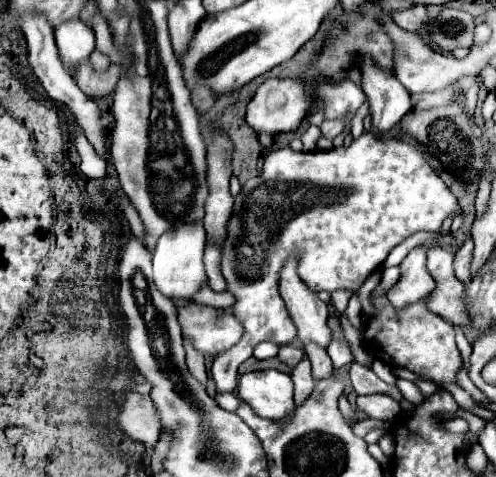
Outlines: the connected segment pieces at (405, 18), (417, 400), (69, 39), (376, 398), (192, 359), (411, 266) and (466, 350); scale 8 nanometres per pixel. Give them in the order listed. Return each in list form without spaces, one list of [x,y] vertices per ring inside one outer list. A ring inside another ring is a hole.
[[[413,6],[409,10],[395,12],[393,22],[397,22],[397,26],[401,26],[407,32],[419,34],[421,26],[427,22],[427,10],[425,10],[425,6]]]
[[[398,378],[396,380],[396,387],[399,389],[403,398],[414,405],[420,404],[425,399],[425,396],[421,394],[417,386],[411,381]]]
[[[73,18],[55,28],[55,42],[63,64],[77,64],[93,52],[95,34],[81,18]]]
[[[387,394],[357,396],[357,408],[367,416],[383,422],[393,422],[401,416],[401,406]]]
[[[183,342],[185,344],[185,352],[187,352],[187,366],[189,366],[189,372],[203,384],[207,386],[207,372],[205,372],[205,358],[201,352],[197,352],[189,342]]]
[[[417,246],[415,250],[411,250],[399,264],[399,270],[399,280],[393,284],[393,288],[387,290],[387,300],[395,310],[423,300],[435,286],[425,268],[425,246]]]
[[[455,326],[455,330],[457,330],[457,346],[459,346],[459,352],[461,352],[462,360],[463,360],[463,368],[469,371],[470,367],[470,355],[472,352],[472,346],[463,338],[463,334],[461,334],[461,330]]]

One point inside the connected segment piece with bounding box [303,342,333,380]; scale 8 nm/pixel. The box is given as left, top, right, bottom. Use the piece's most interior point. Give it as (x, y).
(320, 360)

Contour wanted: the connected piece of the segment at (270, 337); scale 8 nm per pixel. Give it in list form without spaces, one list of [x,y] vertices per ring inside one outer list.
[[[363,132],[363,136],[353,140],[349,148],[341,146],[325,152],[295,152],[291,148],[281,148],[271,152],[265,158],[261,174],[247,180],[235,198],[229,234],[223,242],[221,270],[227,280],[227,290],[237,298],[237,304],[229,310],[243,324],[245,332],[241,342],[219,354],[211,366],[211,378],[217,386],[217,392],[223,394],[237,388],[237,368],[251,356],[259,342],[285,346],[297,336],[297,328],[285,310],[285,302],[281,300],[277,286],[281,264],[289,254],[299,252],[299,276],[313,292],[357,292],[367,276],[385,262],[397,244],[419,230],[433,232],[443,224],[445,218],[455,218],[459,214],[461,208],[457,198],[447,190],[447,186],[411,140],[377,138],[369,132]]]

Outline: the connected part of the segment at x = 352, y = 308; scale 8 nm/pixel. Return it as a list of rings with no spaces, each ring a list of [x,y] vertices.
[[[354,293],[348,302],[348,306],[345,311],[345,316],[352,325],[356,326],[356,328],[360,326],[361,309],[362,309],[362,305],[358,299],[358,296],[356,295],[356,293]]]

